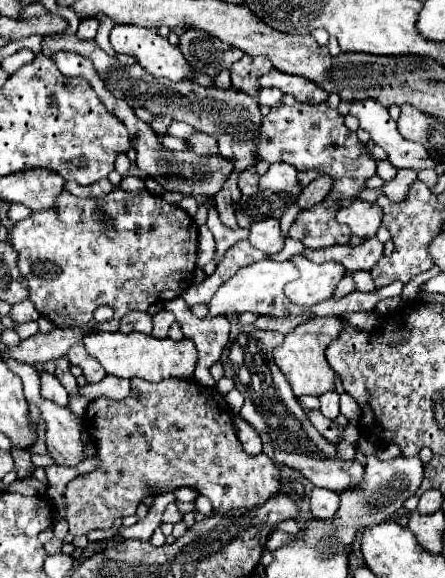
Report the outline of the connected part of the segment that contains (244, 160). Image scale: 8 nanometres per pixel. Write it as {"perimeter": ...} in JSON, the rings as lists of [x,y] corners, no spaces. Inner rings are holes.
{"perimeter":[[[52,35],[42,41],[42,53],[46,57],[52,57],[58,51],[78,51],[84,53],[86,57],[94,59],[94,67],[102,73],[102,81],[106,87],[120,99],[128,101],[132,107],[144,107],[152,111],[154,115],[170,115],[172,121],[184,121],[192,125],[196,131],[208,133],[218,141],[220,155],[234,161],[234,173],[228,177],[224,189],[220,189],[214,195],[216,209],[220,215],[220,221],[231,229],[238,229],[236,217],[234,217],[234,203],[238,201],[238,177],[244,169],[254,167],[258,163],[258,131],[262,127],[262,115],[258,103],[252,101],[250,95],[240,93],[238,89],[216,89],[216,87],[202,87],[192,81],[166,81],[166,79],[156,79],[150,73],[146,73],[142,67],[136,63],[130,67],[122,67],[116,57],[110,57],[106,51],[98,49],[94,41],[80,41],[76,35]],[[86,47],[86,51],[84,51]],[[98,53],[98,55],[96,55]]]}

